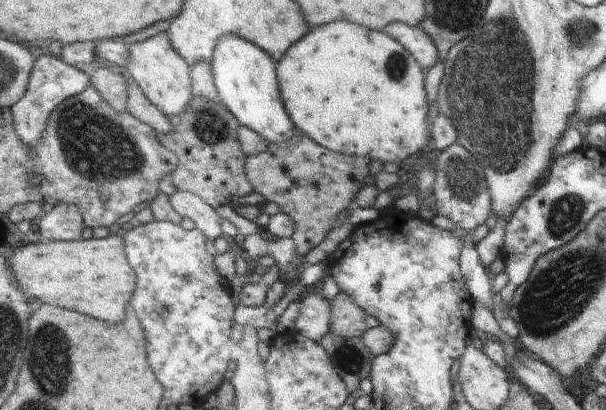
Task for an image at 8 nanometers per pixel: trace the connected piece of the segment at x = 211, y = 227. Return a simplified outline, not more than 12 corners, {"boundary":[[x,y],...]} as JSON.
{"boundary":[[176,190],[172,207],[209,240],[222,218],[197,193]]}

